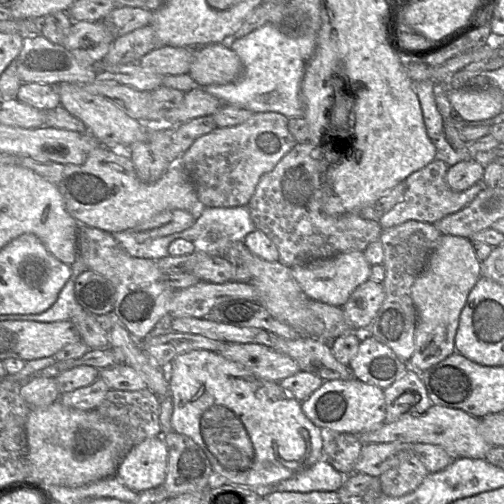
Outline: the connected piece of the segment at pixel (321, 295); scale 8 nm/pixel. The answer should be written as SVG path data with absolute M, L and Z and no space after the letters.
M350 252L293 266L291 270L298 284L311 300L342 307L355 289L369 280L371 265L365 259L364 252Z

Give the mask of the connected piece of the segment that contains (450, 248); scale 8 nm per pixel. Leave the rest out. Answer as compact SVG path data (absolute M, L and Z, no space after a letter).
M443 235L440 239L424 271L411 287L417 310L415 351L409 361L413 369L424 373L456 352L455 337L460 313L481 277L481 263L470 239L453 235Z

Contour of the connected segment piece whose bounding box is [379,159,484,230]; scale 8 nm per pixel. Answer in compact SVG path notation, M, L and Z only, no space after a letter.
M435 159L422 169L412 173L405 180L406 191L401 202L389 212L381 216L379 225L383 230L401 225L407 221L419 221L434 224L442 218L454 214L469 205L483 189L483 184L474 184L462 192L455 192L449 188L446 175L450 167L443 161Z

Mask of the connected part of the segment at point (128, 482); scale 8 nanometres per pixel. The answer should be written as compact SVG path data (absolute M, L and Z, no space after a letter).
M163 435L147 438L127 453L116 476L126 487L136 492L160 486L167 475L168 455Z

